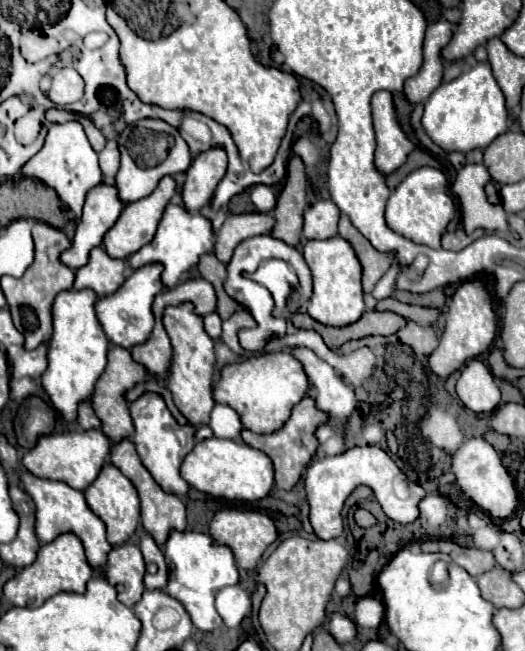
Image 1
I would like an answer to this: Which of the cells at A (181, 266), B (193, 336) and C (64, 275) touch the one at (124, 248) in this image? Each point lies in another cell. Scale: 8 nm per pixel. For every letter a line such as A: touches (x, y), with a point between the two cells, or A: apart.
A: touches (153, 236)
B: apart
C: apart

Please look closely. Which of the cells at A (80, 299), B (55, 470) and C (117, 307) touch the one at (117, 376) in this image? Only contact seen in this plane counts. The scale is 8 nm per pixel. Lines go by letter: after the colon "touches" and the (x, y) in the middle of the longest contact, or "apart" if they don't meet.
A: touches (101, 372)
B: touches (105, 435)
C: touches (121, 346)

